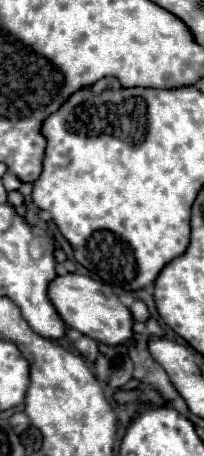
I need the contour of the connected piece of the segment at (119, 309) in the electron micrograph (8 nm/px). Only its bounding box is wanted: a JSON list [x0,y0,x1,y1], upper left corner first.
[49,274,135,346]

